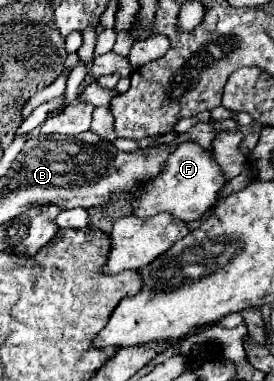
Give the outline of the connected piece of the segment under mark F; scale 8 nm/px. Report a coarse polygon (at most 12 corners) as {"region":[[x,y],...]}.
{"region":[[184,142],[134,194],[134,214],[190,224],[216,204],[224,172]]}

